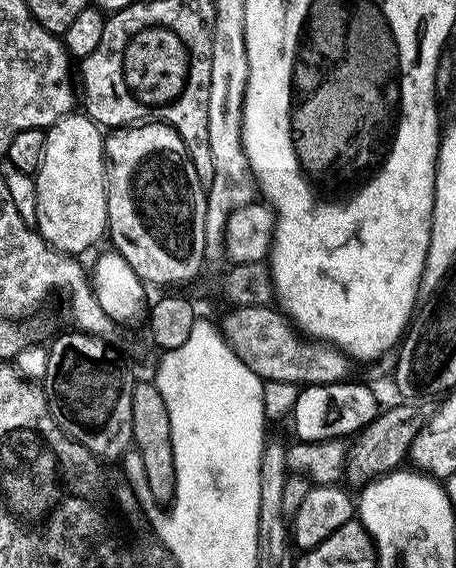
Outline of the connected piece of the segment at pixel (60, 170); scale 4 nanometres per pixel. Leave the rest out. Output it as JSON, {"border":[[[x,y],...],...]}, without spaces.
{"border":[[[67,114],[45,131],[43,161],[35,178],[35,230],[49,246],[77,257],[80,251],[106,238],[109,218],[105,192],[105,140],[102,128],[88,115]]]}

